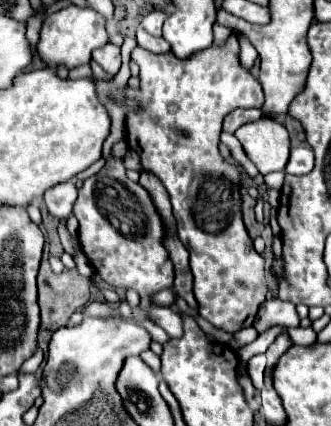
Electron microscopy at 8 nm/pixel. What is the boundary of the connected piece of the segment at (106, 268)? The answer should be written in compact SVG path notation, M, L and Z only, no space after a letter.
M107 157L105 167L83 183L75 203L75 217L79 219L79 243L95 273L99 273L99 277L115 289L137 291L141 297L139 309L163 327L169 337L181 337L181 317L169 307L161 307L151 301L153 293L173 285L173 261L163 245L167 227L157 213L149 191L125 175L121 159Z

